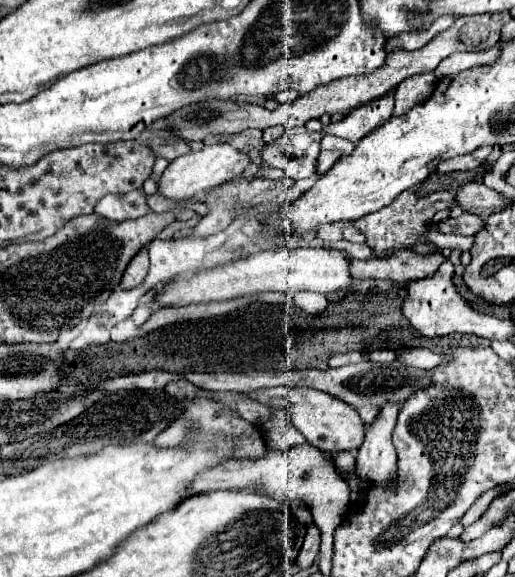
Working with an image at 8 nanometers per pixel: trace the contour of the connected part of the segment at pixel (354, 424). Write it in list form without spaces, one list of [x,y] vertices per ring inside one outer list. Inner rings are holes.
[[[280,386],[280,388],[258,390],[258,392],[252,392],[248,396],[262,402],[262,404],[270,402],[270,404],[284,408],[290,414],[294,426],[306,436],[308,444],[312,444],[324,452],[348,452],[348,450],[354,452],[364,442],[364,434],[366,434],[368,426],[362,422],[358,412],[350,404],[346,404],[344,400],[338,400],[326,392],[312,390],[312,388]],[[268,394],[272,394],[270,400],[268,400]]]

